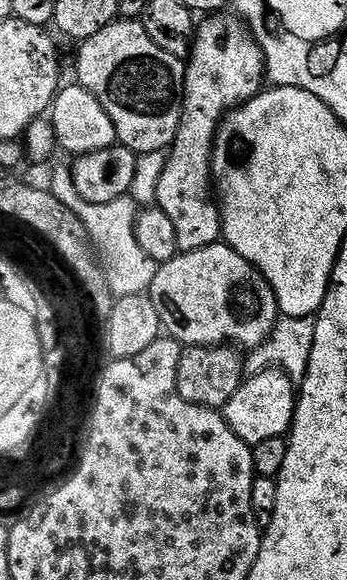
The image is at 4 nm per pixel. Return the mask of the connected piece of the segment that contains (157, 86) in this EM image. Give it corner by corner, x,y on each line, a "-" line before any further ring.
130,17
119,18
99,26
97,31
81,40
77,82
89,89
96,101
100,101
114,126
114,138
121,146
139,156
152,154
153,151
162,153
173,144
182,124
186,100
186,63
156,45
141,22

